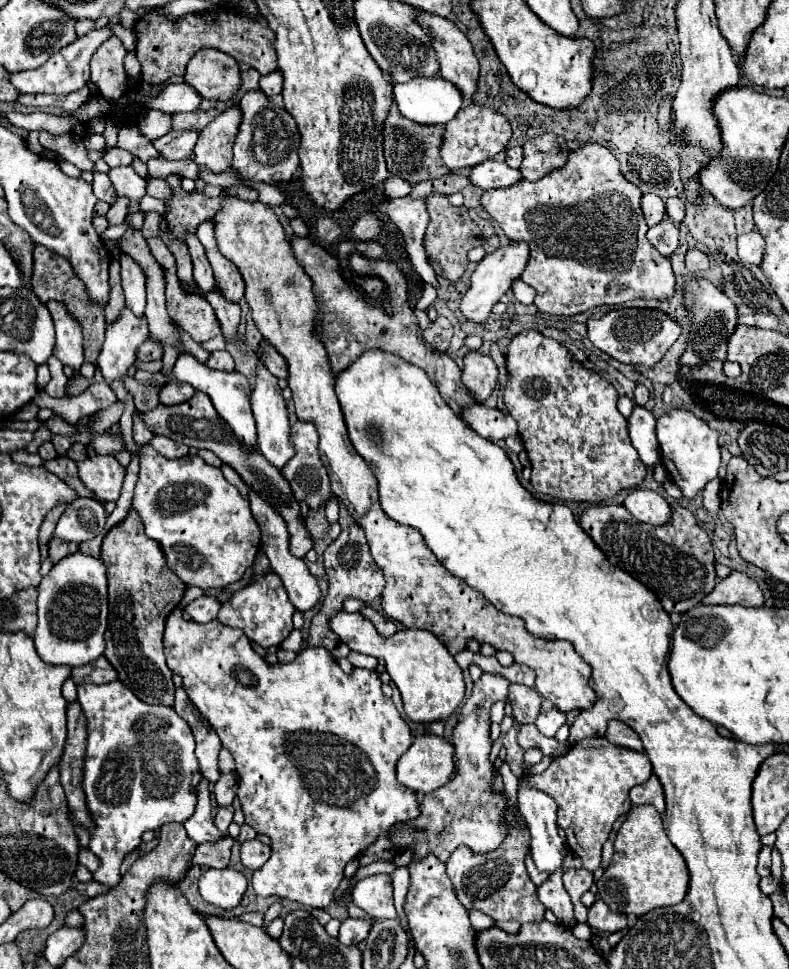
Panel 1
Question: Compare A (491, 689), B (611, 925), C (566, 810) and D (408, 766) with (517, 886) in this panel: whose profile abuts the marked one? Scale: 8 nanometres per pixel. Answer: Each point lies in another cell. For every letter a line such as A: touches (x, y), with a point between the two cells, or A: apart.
A: touches (486, 851)
B: apart
C: apart
D: apart

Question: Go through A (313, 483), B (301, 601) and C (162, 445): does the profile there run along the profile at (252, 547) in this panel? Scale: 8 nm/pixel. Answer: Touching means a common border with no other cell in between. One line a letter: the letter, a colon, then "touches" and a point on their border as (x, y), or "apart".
A: apart
B: touches (256, 522)
C: touches (164, 455)

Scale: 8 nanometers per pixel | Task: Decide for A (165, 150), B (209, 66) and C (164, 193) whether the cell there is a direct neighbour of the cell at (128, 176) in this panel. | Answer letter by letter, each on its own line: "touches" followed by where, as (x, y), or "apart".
A: apart
B: apart
C: touches (145, 186)

